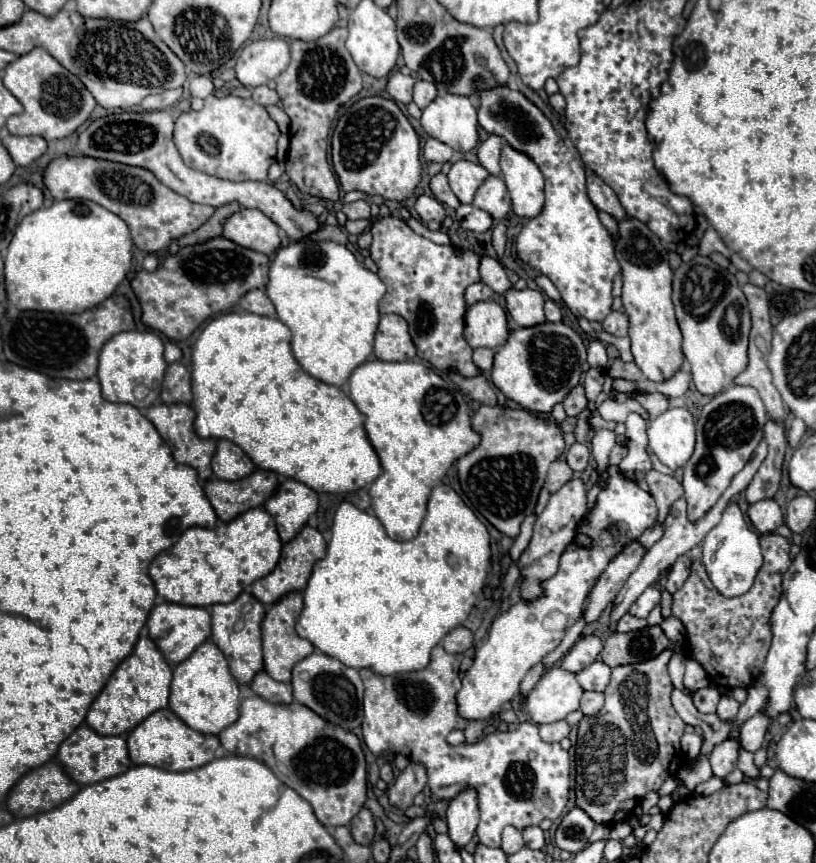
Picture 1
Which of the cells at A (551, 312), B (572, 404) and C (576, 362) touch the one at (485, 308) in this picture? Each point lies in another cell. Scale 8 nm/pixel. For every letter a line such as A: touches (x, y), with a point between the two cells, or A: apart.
A: apart
B: apart
C: touches (505, 341)

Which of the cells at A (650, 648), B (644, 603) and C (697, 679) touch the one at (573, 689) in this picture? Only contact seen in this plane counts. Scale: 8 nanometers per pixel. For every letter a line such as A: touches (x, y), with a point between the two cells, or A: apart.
A: apart
B: apart
C: apart

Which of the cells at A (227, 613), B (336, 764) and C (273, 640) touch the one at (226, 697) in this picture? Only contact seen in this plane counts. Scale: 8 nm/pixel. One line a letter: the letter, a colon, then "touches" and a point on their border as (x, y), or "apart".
A: touches (226, 661)
B: touches (236, 718)
C: apart

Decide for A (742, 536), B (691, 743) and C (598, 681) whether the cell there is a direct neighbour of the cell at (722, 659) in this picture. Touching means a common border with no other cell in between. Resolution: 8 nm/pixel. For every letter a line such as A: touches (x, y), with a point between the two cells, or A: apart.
A: touches (750, 586)
B: apart
C: apart

